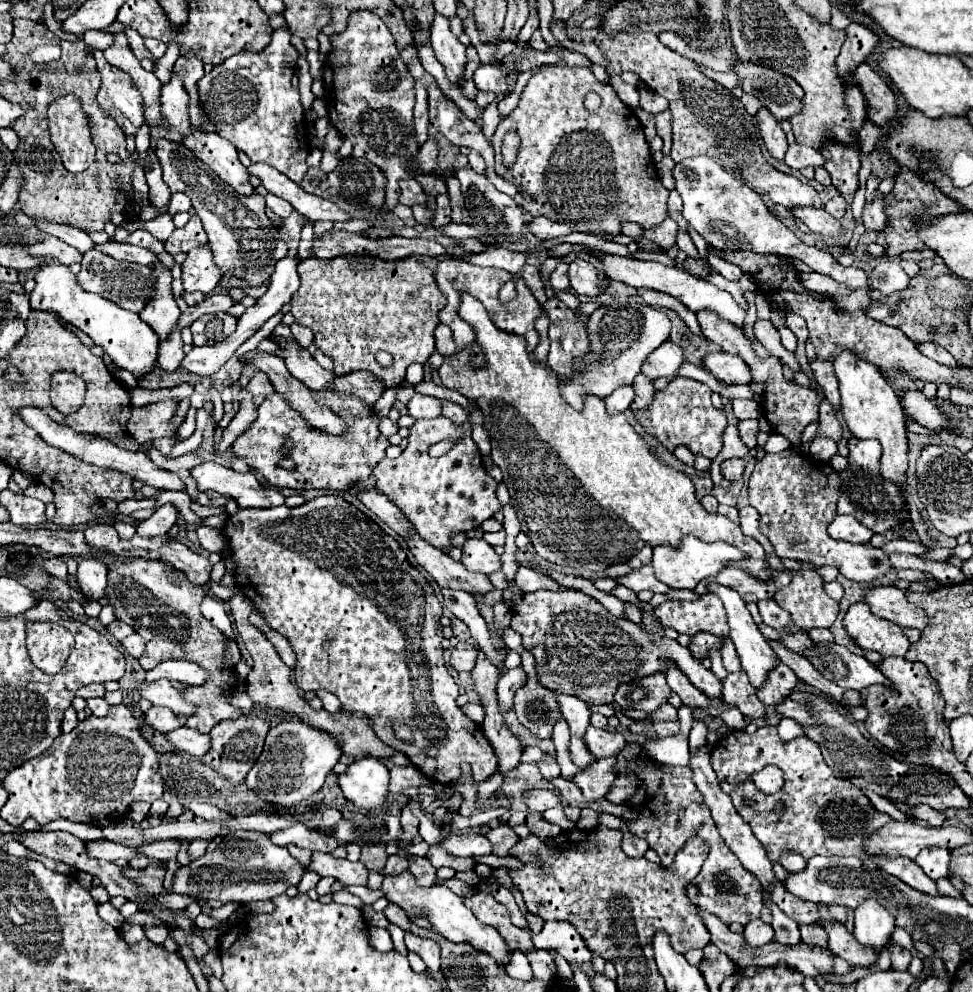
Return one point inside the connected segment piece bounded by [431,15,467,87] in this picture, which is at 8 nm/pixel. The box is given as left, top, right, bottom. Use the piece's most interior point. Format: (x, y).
(450, 53)

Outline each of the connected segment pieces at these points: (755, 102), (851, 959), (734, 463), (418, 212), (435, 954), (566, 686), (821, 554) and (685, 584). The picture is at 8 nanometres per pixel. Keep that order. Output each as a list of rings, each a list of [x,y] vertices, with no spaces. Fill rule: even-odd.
[[[743,92],[741,102],[743,103],[747,113],[749,113],[752,116],[754,116],[762,106],[761,102],[759,101],[759,99],[757,99],[757,97],[749,95],[745,92]]]
[[[819,921],[825,929],[827,929],[827,935],[829,935],[829,949],[843,957],[851,967],[871,967],[877,963],[877,957],[879,957],[879,951],[875,951],[873,947],[865,947],[865,945],[859,945],[855,941],[855,937],[839,923],[825,923],[825,921]]]
[[[727,459],[727,461],[721,463],[721,475],[731,483],[737,483],[741,479],[743,471],[745,471],[743,459]]]
[[[414,205],[411,209],[417,223],[421,223],[421,225],[429,225],[431,223],[432,216],[429,205]]]
[[[405,933],[405,945],[409,951],[417,953],[425,961],[425,965],[431,973],[439,971],[439,945],[435,941],[417,937],[413,933]]]
[[[539,589],[533,593],[523,593],[521,601],[511,607],[511,613],[513,613],[511,629],[521,635],[523,649],[533,653],[537,663],[535,669],[537,669],[539,683],[551,691],[573,695],[589,705],[605,705],[605,703],[613,703],[613,695],[621,683],[635,681],[639,677],[653,675],[653,673],[665,673],[669,661],[673,661],[689,677],[689,681],[697,689],[701,689],[709,699],[719,699],[723,693],[721,681],[709,669],[705,669],[703,663],[693,659],[687,647],[681,647],[677,641],[671,641],[671,639],[661,639],[659,643],[651,643],[643,625],[635,625],[629,619],[613,617],[611,613],[607,613],[607,609],[599,601],[595,601],[593,597],[581,591]]]
[[[795,447],[775,455],[765,453],[765,457],[755,463],[749,479],[749,501],[761,515],[759,531],[773,543],[781,559],[811,561],[815,567],[831,565],[851,581],[871,583],[891,569],[887,555],[871,545],[837,541],[827,535],[827,521],[835,519],[841,493],[837,471],[829,463],[817,461]]]
[[[683,537],[683,545],[677,551],[675,549],[671,551],[667,547],[655,547],[651,567],[655,577],[665,585],[669,585],[671,589],[693,589],[701,579],[713,577],[715,573],[719,573],[721,567],[725,567],[725,563],[737,561],[737,559],[743,559],[743,553],[723,541],[703,543],[697,537]]]

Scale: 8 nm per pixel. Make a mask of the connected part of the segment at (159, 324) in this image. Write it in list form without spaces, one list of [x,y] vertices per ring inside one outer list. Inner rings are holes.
[[[161,261],[151,265],[151,269],[155,281],[155,295],[147,301],[139,317],[159,335],[159,339],[165,339],[171,333],[171,329],[175,329],[175,321],[179,319],[181,311],[173,299],[171,271]]]

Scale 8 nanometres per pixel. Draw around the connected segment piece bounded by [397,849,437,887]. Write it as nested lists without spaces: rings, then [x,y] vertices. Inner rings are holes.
[[[399,849],[397,855],[405,857],[405,859],[409,861],[409,869],[407,869],[407,871],[417,879],[417,883],[419,883],[421,887],[433,885],[433,881],[435,881],[435,871],[437,871],[437,869],[427,861],[427,857],[409,855],[405,849]]]

